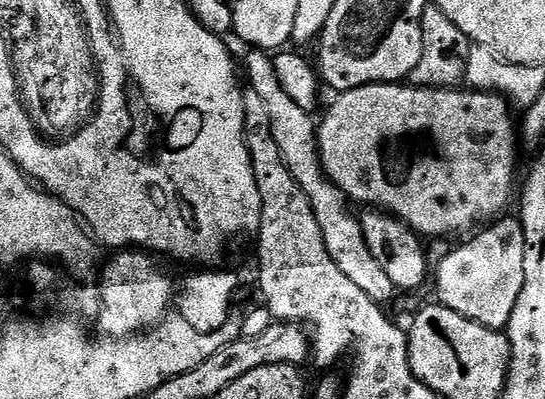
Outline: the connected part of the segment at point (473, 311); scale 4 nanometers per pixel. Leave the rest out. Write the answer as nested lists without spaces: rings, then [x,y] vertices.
[[[500,216],[480,228],[483,230],[460,249],[452,248],[438,262],[439,270],[433,273],[435,289],[439,292],[438,304],[457,311],[457,315],[465,315],[465,319],[473,319],[473,323],[500,331],[506,330],[509,315],[513,315],[513,306],[517,303],[517,295],[521,295],[521,283],[525,283],[525,235],[518,216],[507,216]]]

